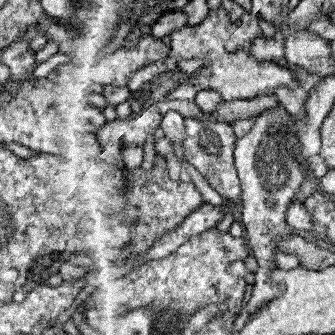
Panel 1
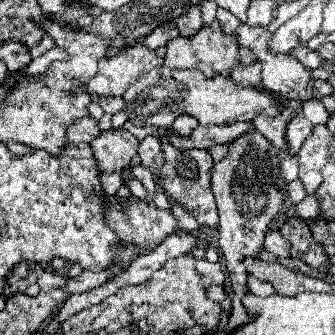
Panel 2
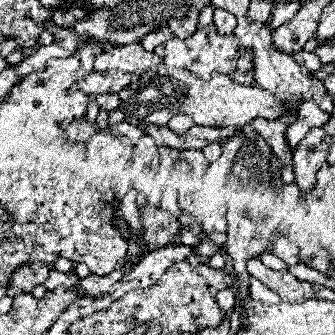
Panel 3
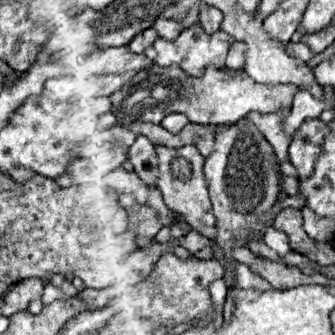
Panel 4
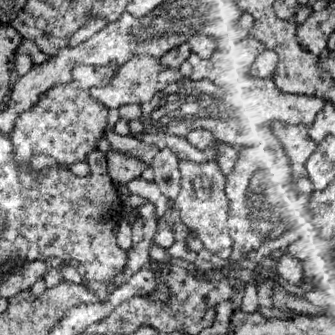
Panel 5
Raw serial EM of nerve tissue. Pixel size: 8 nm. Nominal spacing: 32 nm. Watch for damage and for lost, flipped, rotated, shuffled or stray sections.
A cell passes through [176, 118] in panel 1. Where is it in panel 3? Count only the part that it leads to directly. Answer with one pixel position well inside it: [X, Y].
[145, 157]

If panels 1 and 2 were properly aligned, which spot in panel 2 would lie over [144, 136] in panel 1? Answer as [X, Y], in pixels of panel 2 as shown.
[121, 161]

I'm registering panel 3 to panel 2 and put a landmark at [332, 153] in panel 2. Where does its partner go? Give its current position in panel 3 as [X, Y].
[327, 156]

